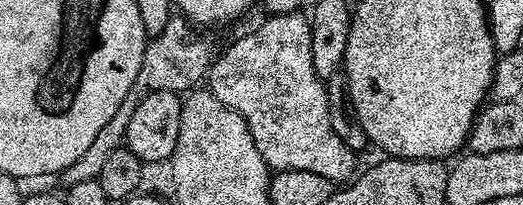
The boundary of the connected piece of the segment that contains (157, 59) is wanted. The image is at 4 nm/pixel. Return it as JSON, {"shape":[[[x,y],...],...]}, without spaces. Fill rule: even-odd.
{"shape":[[[172,17],[168,25],[164,25],[164,29],[160,29],[160,33],[147,42],[144,49],[144,61],[140,61],[136,81],[132,81],[132,89],[128,89],[128,97],[124,97],[124,105],[120,105],[116,117],[112,117],[112,121],[108,121],[108,125],[100,129],[92,145],[88,145],[88,153],[84,153],[80,161],[68,165],[68,169],[61,172],[60,179],[63,179],[63,184],[69,185],[98,178],[104,169],[104,164],[108,162],[108,157],[112,157],[117,147],[123,146],[128,121],[132,121],[132,113],[136,113],[136,105],[140,105],[140,101],[144,101],[148,93],[160,93],[161,91],[186,93],[197,88],[201,84],[198,83],[201,79],[203,82],[207,78],[212,66],[212,54],[210,55],[209,41],[201,34],[205,35],[189,19]]]}

